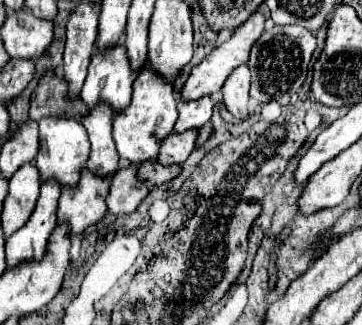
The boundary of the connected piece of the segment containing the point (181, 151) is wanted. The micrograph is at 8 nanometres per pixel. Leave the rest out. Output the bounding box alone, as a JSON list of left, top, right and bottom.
[157,130,197,164]

